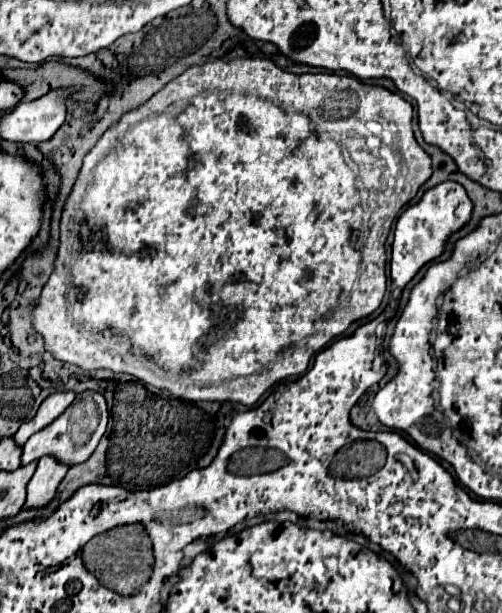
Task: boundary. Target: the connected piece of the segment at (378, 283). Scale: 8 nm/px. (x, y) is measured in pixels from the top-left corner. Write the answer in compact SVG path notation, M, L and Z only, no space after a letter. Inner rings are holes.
M216 58L202 66L192 66L190 70L186 70L184 74L168 82L146 104L128 112L118 122L120 128L118 126L110 128L98 140L92 152L84 158L80 180L76 182L66 208L63 208L60 221L60 245L54 264L54 274L50 282L44 286L42 296L32 312L34 328L44 336L46 350L50 350L58 360L76 364L84 370L110 368L116 373L125 373L144 385L168 390L174 398L189 402L231 401L252 406L268 388L274 386L273 384L279 383L286 376L302 375L317 352L327 347L326 345L336 339L336 336L344 334L354 320L360 320L372 314L382 302L382 296L386 292L386 250L384 250L386 236L390 232L394 218L400 214L402 206L416 196L418 188L432 174L430 156L420 148L420 144L414 138L412 114L414 114L412 104L406 102L400 94L394 94L384 86L364 84L356 76L348 76L348 74L334 74L334 72L290 74L280 70L268 58L234 60L234 62L222 62L220 58ZM66 282L68 282L68 306L64 298Z

